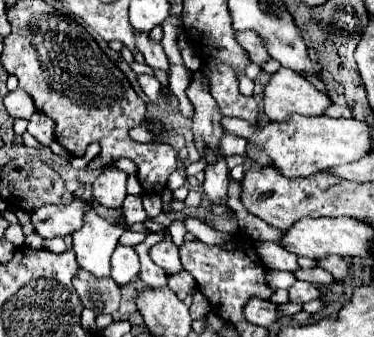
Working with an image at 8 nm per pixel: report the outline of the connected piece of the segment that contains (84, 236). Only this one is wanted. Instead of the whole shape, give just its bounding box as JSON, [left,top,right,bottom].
[72,211,124,277]

